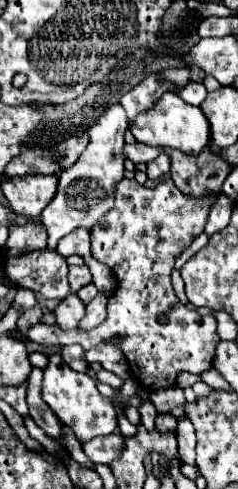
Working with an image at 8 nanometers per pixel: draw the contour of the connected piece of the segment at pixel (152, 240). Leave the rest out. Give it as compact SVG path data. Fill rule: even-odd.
M134 178L118 182L114 208L100 218L90 232L94 258L106 264L118 280L116 292L108 298L108 318L92 330L76 328L70 332L60 330L60 326L36 324L26 332L26 338L44 346L80 344L84 350L90 350L102 340L122 336L124 342L120 348L132 374L150 392L174 386L176 376L182 370L196 374L208 370L212 366L216 344L220 342L216 334L216 318L186 310L174 290L166 286L172 286L170 272L174 270L178 254L182 254L204 230L214 198L216 194L202 200L190 200L172 180L164 180L156 188L146 188ZM194 344L206 344L206 348L200 350Z

